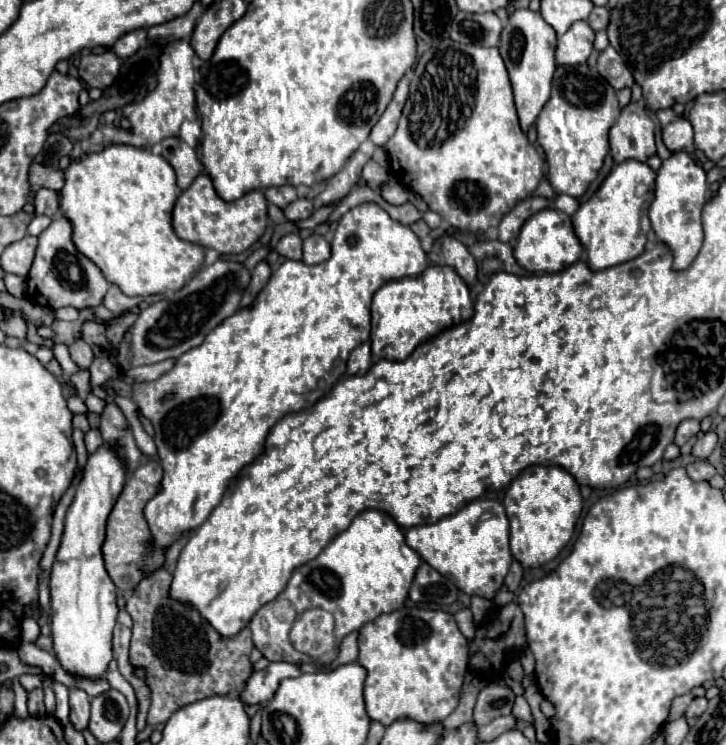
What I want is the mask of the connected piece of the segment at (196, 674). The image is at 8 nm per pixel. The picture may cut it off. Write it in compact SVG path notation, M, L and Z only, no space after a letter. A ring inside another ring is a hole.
M158 569L142 579L126 599L126 611L134 621L130 661L132 665L146 669L148 685L152 689L148 725L166 723L174 711L200 699L234 695L252 673L250 653L254 643L250 629L244 627L236 637L224 641L198 611L168 597L170 579L170 571Z

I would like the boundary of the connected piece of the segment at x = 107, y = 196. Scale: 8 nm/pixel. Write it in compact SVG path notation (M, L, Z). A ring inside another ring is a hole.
M108 145L102 151L88 153L84 159L72 159L64 169L64 187L58 191L60 213L72 223L72 241L106 277L126 295L156 295L178 291L200 267L204 249L182 241L172 229L172 207L176 201L176 175L162 155L132 145Z

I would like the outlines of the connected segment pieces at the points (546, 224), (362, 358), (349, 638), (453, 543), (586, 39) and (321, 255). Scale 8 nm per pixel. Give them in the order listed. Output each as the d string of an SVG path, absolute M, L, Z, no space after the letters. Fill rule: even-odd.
M542 209L524 223L518 235L518 243L514 247L514 257L518 265L530 273L554 273L576 263L582 257L582 251L584 247L578 243L578 237L574 235L570 217L558 209Z
M366 341L350 353L348 375L364 375L370 367L372 367L372 351L370 351L370 343Z
M356 631L344 637L344 641L340 643L340 653L338 653L338 657L332 661L332 665L330 665L332 669L356 661L356 657L358 657L358 643L356 643L356 639L358 639L358 633L356 633Z
M476 499L456 515L444 517L434 525L410 527L406 531L406 543L426 563L430 563L430 567L434 567L440 575L446 575L460 591L484 599L492 599L502 589L512 563L508 547L508 519L502 503L492 499ZM484 513L492 513L492 517L484 521Z
M586 21L574 23L556 45L556 63L558 65L578 65L586 63L586 59L592 53L594 43L594 31Z
M310 235L308 239L304 239L302 261L306 265L322 263L322 261L328 261L328 259L330 259L330 243L322 235Z

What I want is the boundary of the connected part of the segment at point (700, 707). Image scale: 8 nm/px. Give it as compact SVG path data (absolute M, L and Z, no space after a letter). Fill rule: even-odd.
M696 697L686 709L686 717L700 717L706 711L706 707L708 707L708 699L706 697Z

